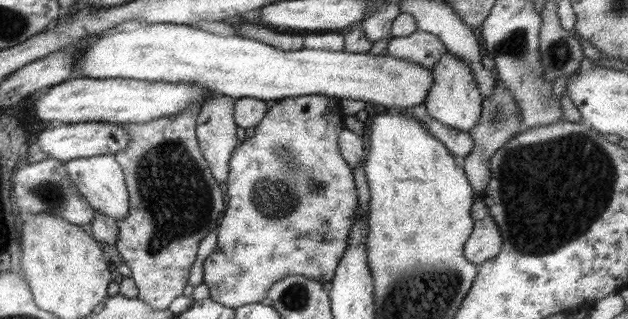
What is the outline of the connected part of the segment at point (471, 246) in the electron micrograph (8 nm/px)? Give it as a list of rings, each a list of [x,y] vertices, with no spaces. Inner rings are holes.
[[[487,215],[473,224],[473,232],[465,243],[463,256],[480,267],[485,261],[500,253],[503,239],[492,216]]]

